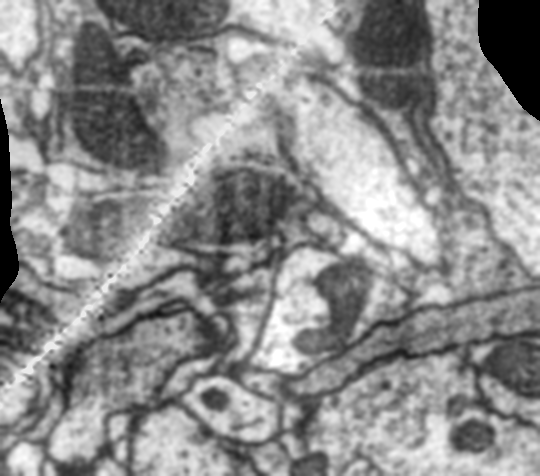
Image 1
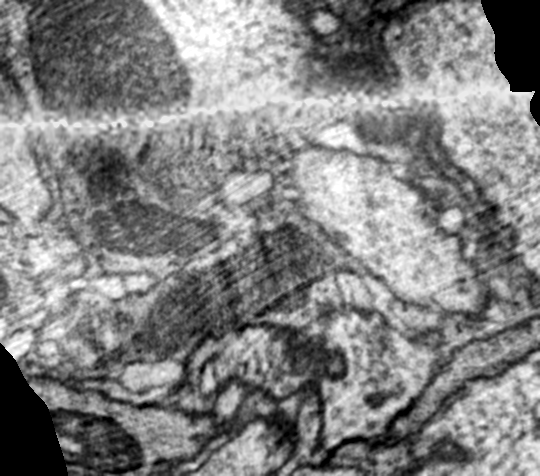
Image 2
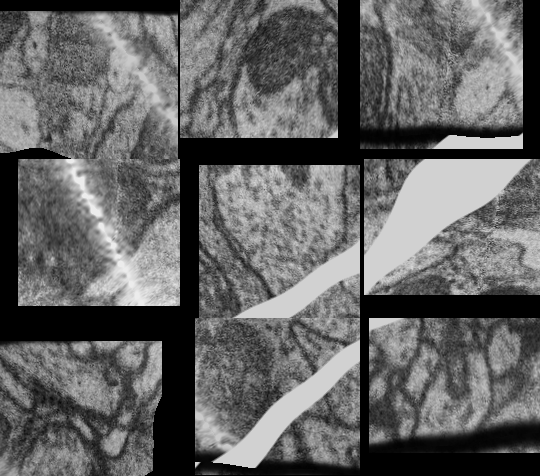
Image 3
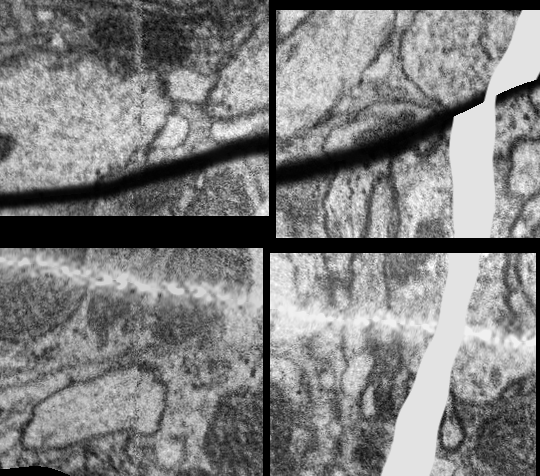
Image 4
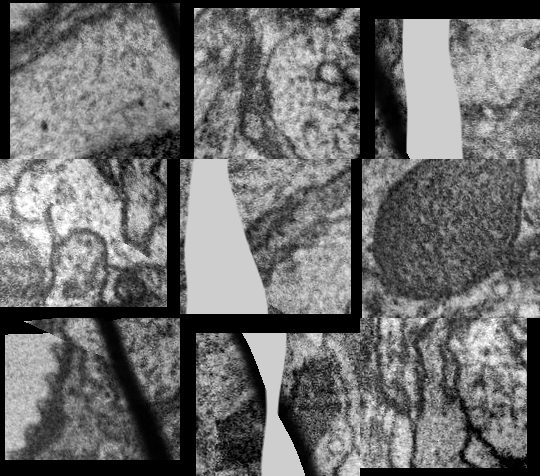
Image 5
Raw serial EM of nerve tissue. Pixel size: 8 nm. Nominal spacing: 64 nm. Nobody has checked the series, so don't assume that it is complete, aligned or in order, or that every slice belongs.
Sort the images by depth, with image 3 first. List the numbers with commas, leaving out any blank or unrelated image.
3, 1, 2, 5, 4

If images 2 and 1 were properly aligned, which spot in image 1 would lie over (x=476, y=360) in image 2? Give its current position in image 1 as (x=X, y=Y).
(x=423, y=327)

